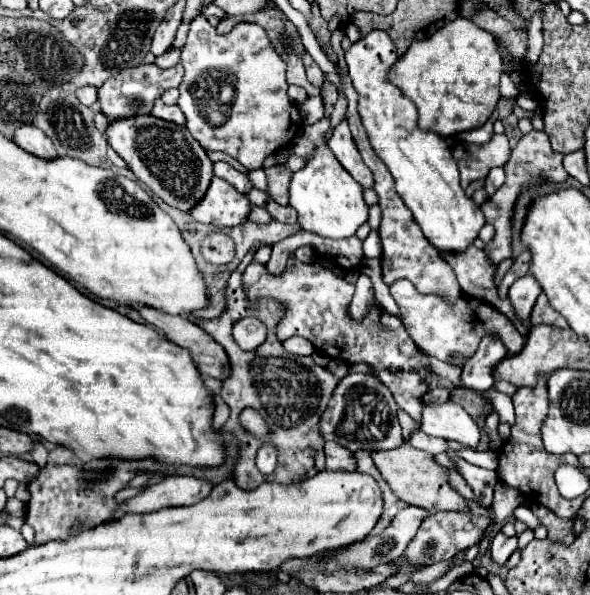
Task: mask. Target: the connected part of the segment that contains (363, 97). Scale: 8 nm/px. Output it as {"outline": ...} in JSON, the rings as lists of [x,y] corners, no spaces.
{"outline":[[[371,31],[345,51],[347,71],[359,93],[361,123],[373,151],[387,165],[399,197],[411,209],[427,241],[443,255],[467,251],[485,225],[483,211],[461,189],[459,169],[447,141],[417,127],[415,105],[389,81],[387,73],[395,61],[395,43],[385,31]]]}

